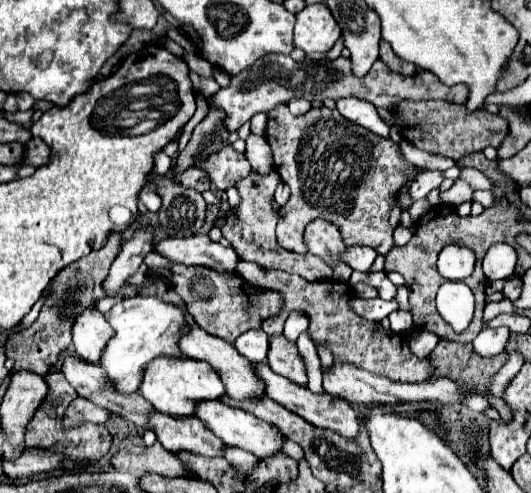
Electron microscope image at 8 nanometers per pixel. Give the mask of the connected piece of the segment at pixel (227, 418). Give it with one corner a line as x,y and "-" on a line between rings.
203,400
199,404
195,404
195,416
205,424
207,430
211,430
217,438
221,438
227,446
237,446
243,448
247,452
253,452
255,456
263,458
263,456
273,456
275,452
281,450
283,444
283,436
279,432
275,432
271,428
271,424
255,418
253,414
239,410
239,408
231,408
225,406
217,400

